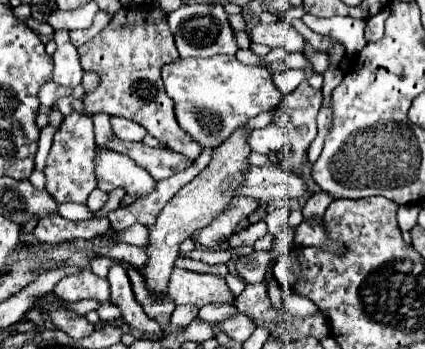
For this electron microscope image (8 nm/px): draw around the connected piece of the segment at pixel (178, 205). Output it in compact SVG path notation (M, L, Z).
M237 128L213 154L211 164L197 176L193 178L183 190L171 198L171 204L163 208L157 216L157 222L153 226L147 226L149 230L149 244L145 246L147 252L147 262L145 266L137 266L135 270L143 276L145 288L149 288L151 296L159 302L165 300L167 292L167 282L171 268L175 264L175 258L179 254L179 244L191 236L191 232L207 226L219 212L223 212L233 198L233 190L243 182L243 170L247 168L247 154L251 152L247 146L247 136L249 132L245 128Z

